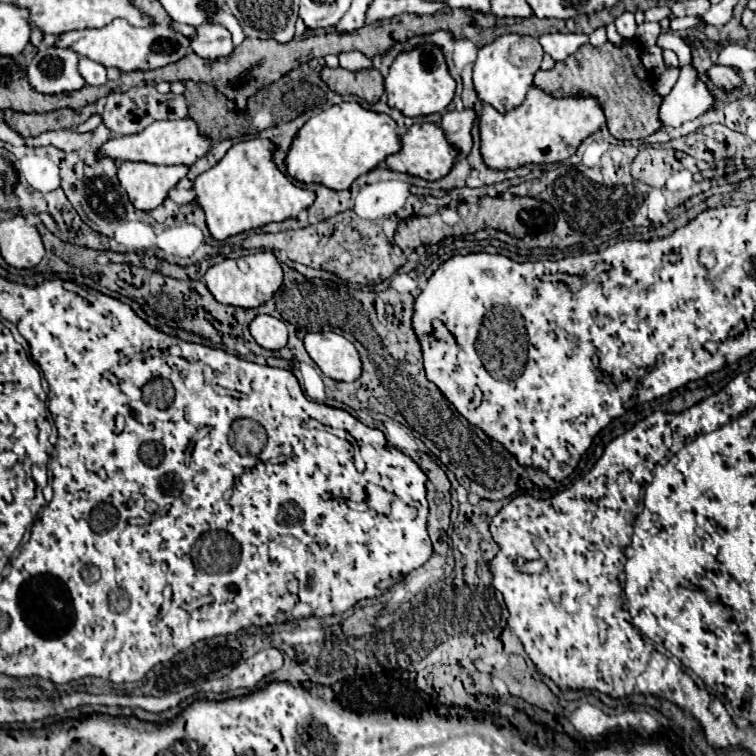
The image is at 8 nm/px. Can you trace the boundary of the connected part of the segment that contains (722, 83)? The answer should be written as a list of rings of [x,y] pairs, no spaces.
[[[712,66],[708,70],[708,76],[724,90],[732,90],[736,86],[742,86],[742,78],[740,78],[738,70],[728,68],[728,66]]]

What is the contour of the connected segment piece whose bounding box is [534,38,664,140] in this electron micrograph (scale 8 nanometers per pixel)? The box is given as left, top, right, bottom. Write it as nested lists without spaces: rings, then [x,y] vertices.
[[[624,38],[622,46],[606,42],[602,46],[584,44],[578,52],[568,56],[564,62],[556,62],[552,70],[538,70],[534,84],[548,90],[552,96],[564,94],[592,94],[600,98],[610,132],[618,140],[642,140],[662,128],[658,108],[664,100],[654,90],[654,76],[642,64],[644,48],[634,38]]]

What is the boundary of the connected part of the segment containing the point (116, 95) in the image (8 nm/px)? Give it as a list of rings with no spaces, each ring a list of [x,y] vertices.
[[[138,86],[130,88],[128,92],[110,92],[106,96],[106,106],[102,112],[102,120],[106,128],[118,136],[130,136],[142,132],[146,126],[150,126],[156,120],[174,120],[174,118],[186,118],[188,106],[186,98],[180,94],[160,94],[154,86]]]

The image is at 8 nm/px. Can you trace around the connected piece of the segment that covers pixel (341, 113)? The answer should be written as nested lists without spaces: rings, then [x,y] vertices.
[[[342,102],[312,116],[300,128],[286,158],[286,166],[288,174],[300,182],[318,182],[332,190],[346,190],[358,176],[374,170],[386,156],[400,148],[398,124],[388,114],[362,108],[358,102]]]

